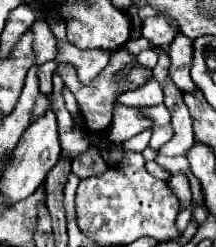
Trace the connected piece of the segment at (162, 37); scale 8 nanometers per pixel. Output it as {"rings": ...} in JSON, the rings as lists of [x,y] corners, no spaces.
{"rings":[[[151,17],[151,19],[143,21],[141,37],[151,41],[153,45],[169,45],[175,35],[177,35],[177,31],[173,27],[169,27],[169,23],[163,17],[161,19],[159,17]]]}

